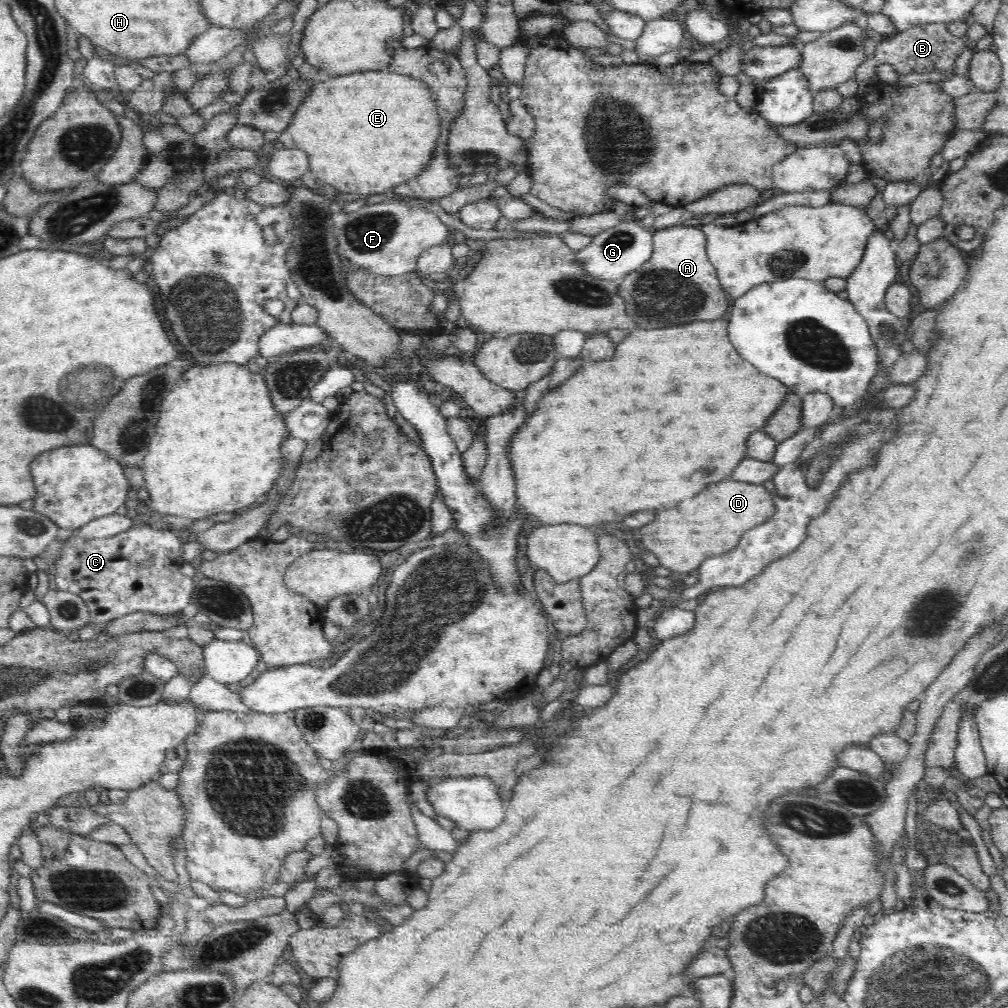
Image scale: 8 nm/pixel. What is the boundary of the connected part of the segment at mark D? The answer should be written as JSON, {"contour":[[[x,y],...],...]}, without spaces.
{"contour":[[[722,479],[708,486],[696,498],[680,502],[670,510],[660,510],[656,520],[636,530],[642,543],[672,573],[689,573],[714,554],[730,552],[750,526],[758,526],[775,513],[773,496],[762,484]]]}

